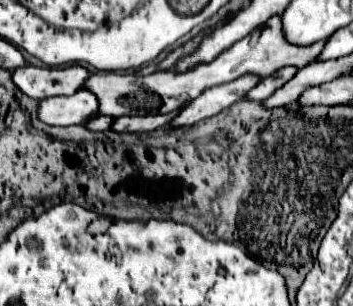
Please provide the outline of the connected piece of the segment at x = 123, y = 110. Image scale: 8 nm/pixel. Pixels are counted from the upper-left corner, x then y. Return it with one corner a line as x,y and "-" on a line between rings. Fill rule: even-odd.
272,16
264,26
260,26
252,34
248,34
244,40
236,42
230,50
222,52
212,64
200,64
194,70
184,72
184,74
176,74
176,72
154,72
154,74
96,72
86,78
86,84
82,84
82,88
90,90
90,92
94,92
94,96
98,96
98,114
104,114
104,116
118,118
118,116
134,116
134,114
170,114
174,110
184,108
206,88
232,82
244,74
256,74
260,78
266,78
284,66
304,68
322,52
324,44
326,42
316,42
310,46
294,46
294,44
286,42
286,38
282,36
280,16

